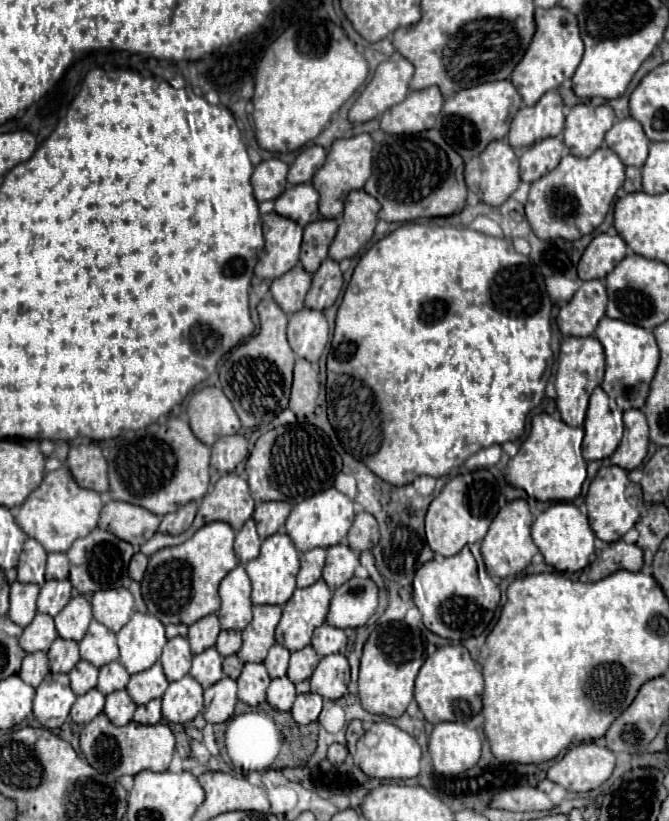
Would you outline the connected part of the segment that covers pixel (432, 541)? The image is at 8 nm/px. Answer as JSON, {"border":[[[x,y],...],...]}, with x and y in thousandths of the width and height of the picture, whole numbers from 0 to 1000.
{"border":[[[707,572],[671,585],[668,592],[659,597],[659,602],[647,607],[647,611],[641,614],[641,621],[635,629],[638,663],[655,675],[650,680],[674,680],[695,665],[704,670],[709,663],[707,680],[713,685],[713,704],[719,709],[722,726],[728,726],[731,731],[746,731],[749,719],[726,695],[719,675],[719,659],[725,655],[743,624],[746,624],[746,590],[740,580],[731,572]]]}

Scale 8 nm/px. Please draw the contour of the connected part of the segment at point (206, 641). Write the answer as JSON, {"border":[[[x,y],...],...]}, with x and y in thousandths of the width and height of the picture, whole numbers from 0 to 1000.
{"border":[[[312,748],[312,750],[294,755],[291,760],[286,760],[283,775],[280,775],[280,780],[286,784],[286,794],[297,797],[297,794],[321,787],[327,770],[330,770],[330,760],[321,748]]]}

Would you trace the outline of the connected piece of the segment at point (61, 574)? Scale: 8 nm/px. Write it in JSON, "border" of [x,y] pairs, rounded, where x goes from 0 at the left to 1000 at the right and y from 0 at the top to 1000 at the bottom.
{"border":[[[73,675],[67,706],[97,706],[103,704],[103,682],[97,675]]]}

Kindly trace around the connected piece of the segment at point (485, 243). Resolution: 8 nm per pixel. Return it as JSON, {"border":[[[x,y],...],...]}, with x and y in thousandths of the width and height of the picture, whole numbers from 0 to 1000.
{"border":[[[611,270],[611,273],[605,273],[605,275],[596,275],[590,283],[584,283],[581,287],[575,287],[575,290],[567,292],[564,297],[558,297],[558,300],[549,305],[549,309],[537,317],[537,322],[534,322],[534,326],[531,326],[531,331],[528,331],[528,339],[525,339],[525,343],[519,346],[519,353],[516,353],[516,358],[513,358],[510,373],[507,373],[507,378],[504,378],[501,409],[498,409],[498,414],[495,414],[495,431],[492,431],[492,436],[489,436],[489,490],[492,490],[492,502],[495,502],[495,512],[492,512],[492,514],[495,514],[498,524],[504,526],[504,531],[507,531],[507,536],[510,536],[513,546],[516,546],[531,560],[549,565],[549,570],[552,570],[555,575],[561,575],[570,585],[575,585],[575,587],[581,587],[581,590],[587,590],[587,592],[605,592],[605,590],[617,587],[623,580],[632,580],[632,577],[647,580],[647,582],[665,580],[674,570],[686,570],[701,555],[707,555],[707,553],[716,551],[719,546],[728,546],[728,543],[734,543],[734,541],[752,541],[752,538],[758,538],[758,536],[767,536],[767,538],[776,536],[779,529],[782,529],[782,524],[785,524],[788,504],[791,504],[800,495],[806,495],[809,487],[815,485],[815,465],[809,465],[809,460],[812,460],[812,453],[815,453],[815,448],[818,448],[818,438],[824,438],[824,434],[827,434],[827,426],[824,426],[824,375],[827,375],[827,370],[824,370],[824,365],[821,365],[821,358],[818,358],[818,353],[815,353],[815,346],[812,346],[809,336],[806,336],[806,343],[803,343],[803,331],[800,331],[797,319],[794,319],[788,312],[770,307],[764,292],[728,287],[728,285],[710,283],[710,280],[704,280],[704,278],[638,275],[638,273],[623,273],[623,270]]]}

